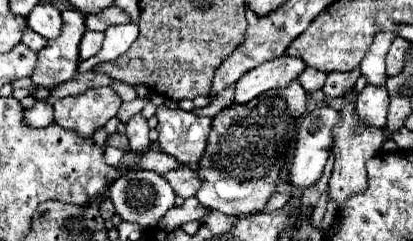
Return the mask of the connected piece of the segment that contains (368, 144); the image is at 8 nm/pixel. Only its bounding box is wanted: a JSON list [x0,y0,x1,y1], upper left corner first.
[327,103,383,211]

